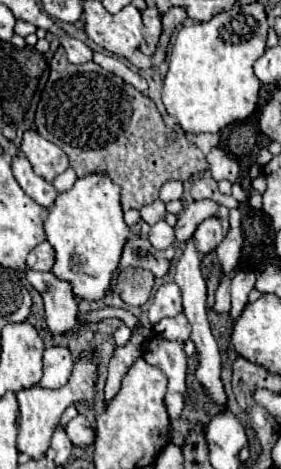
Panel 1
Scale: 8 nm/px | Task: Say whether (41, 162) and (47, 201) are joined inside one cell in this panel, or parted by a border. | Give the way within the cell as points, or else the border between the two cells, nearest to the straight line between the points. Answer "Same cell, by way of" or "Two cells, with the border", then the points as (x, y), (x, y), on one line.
Two cells, with the border (20, 153), (25, 155), (30, 161), (32, 170), (40, 178), (52, 183)

